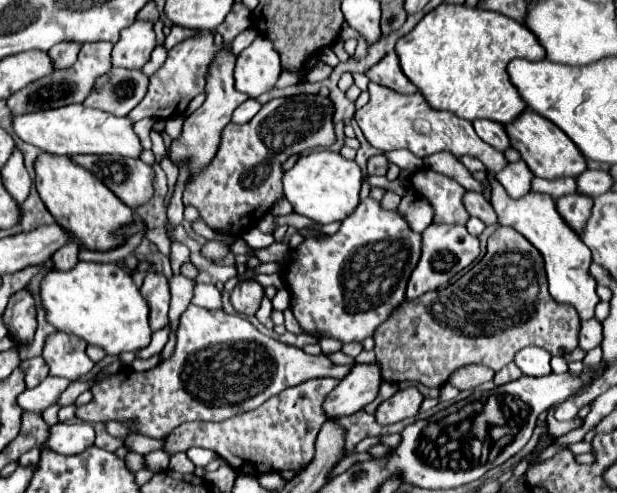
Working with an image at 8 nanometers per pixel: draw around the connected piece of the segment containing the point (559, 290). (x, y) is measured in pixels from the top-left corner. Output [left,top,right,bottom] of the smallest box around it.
[489,174,599,322]

